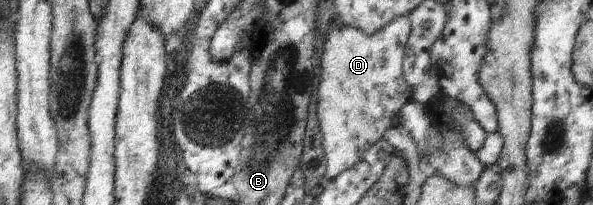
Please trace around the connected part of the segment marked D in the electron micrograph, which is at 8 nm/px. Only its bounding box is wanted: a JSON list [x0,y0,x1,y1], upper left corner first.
[317,16,413,182]

